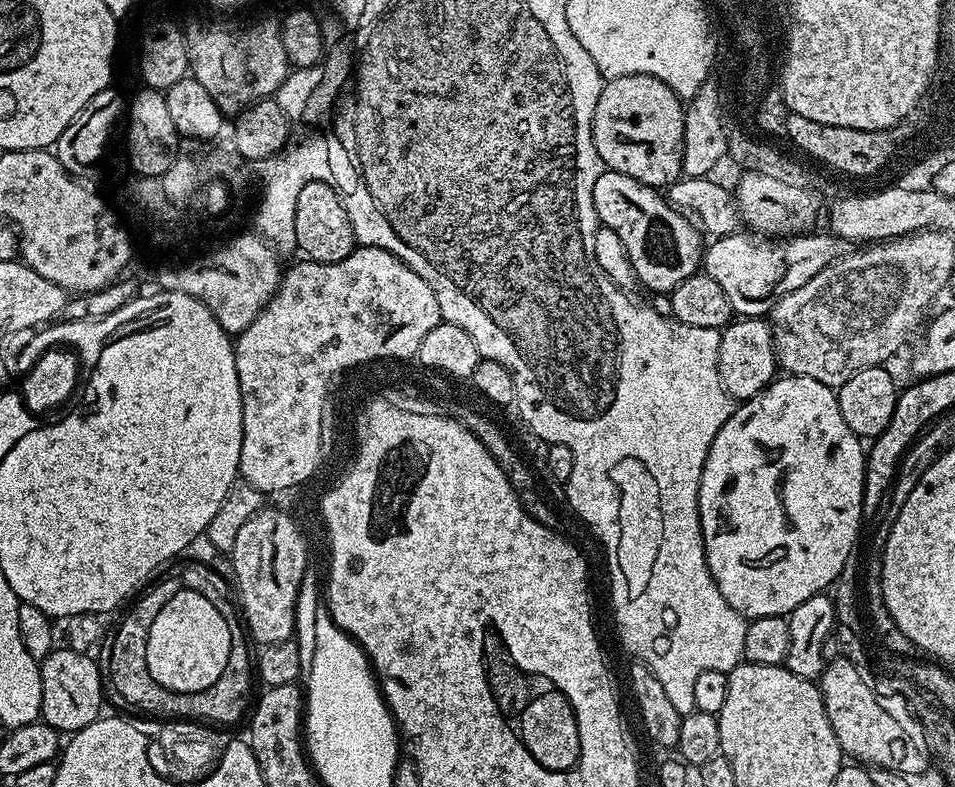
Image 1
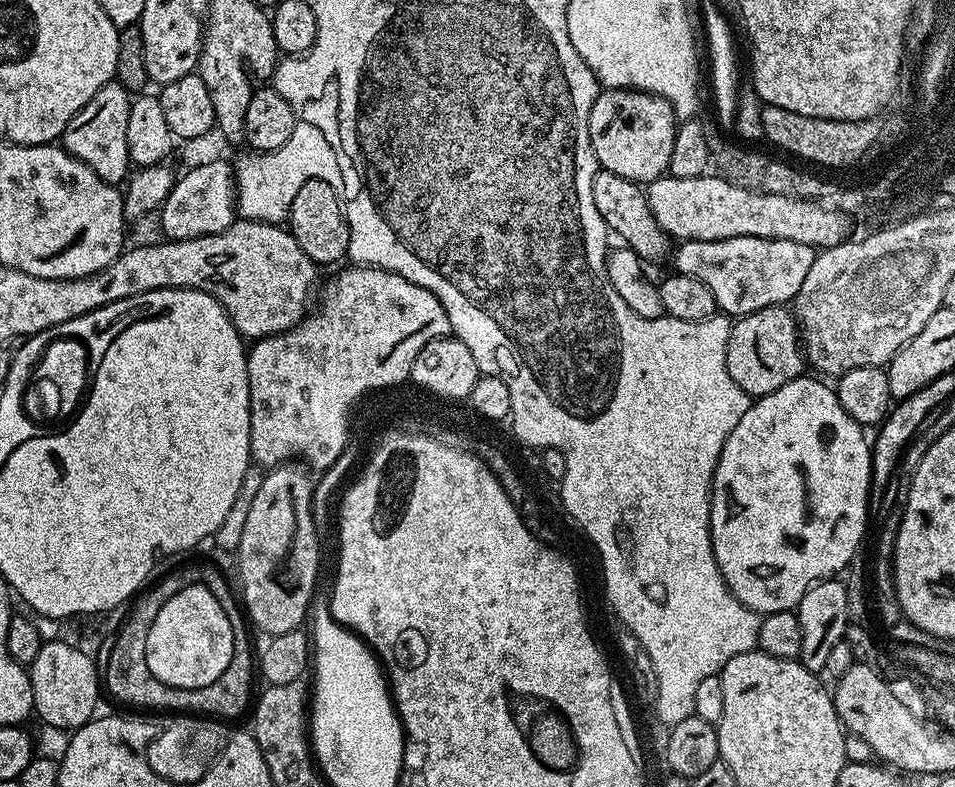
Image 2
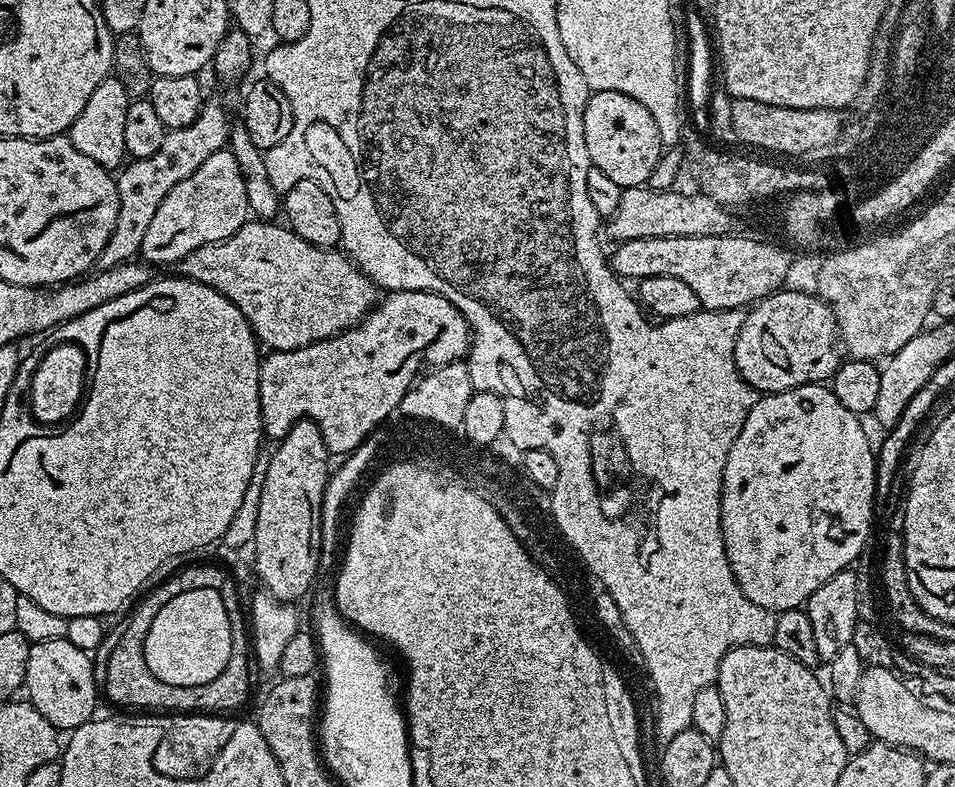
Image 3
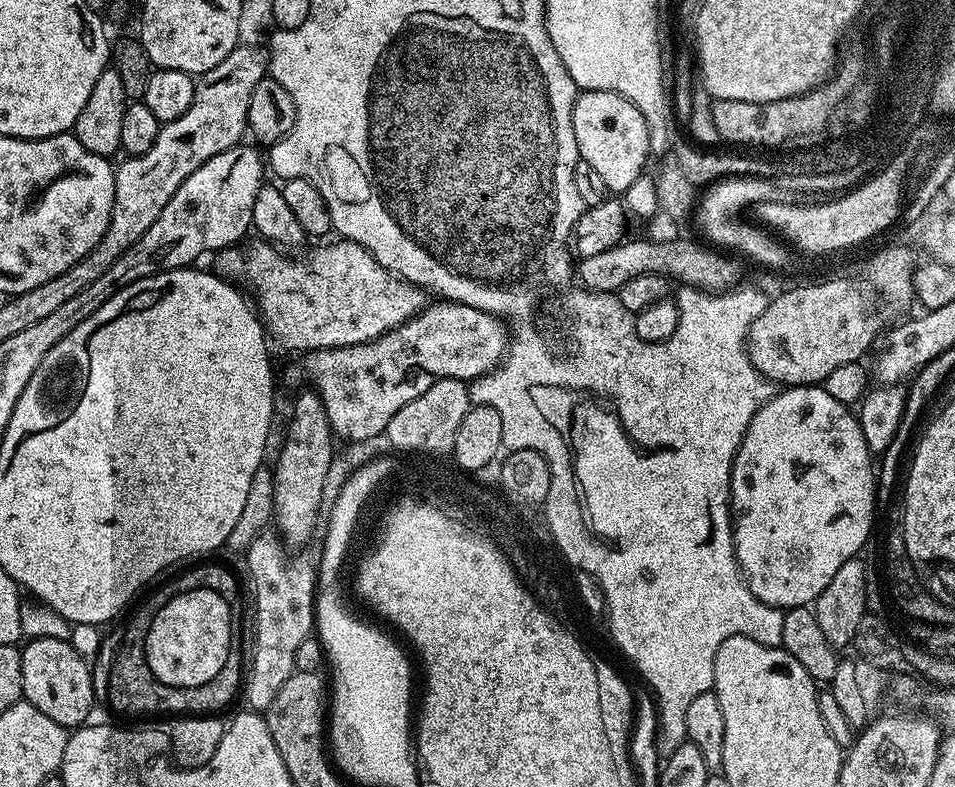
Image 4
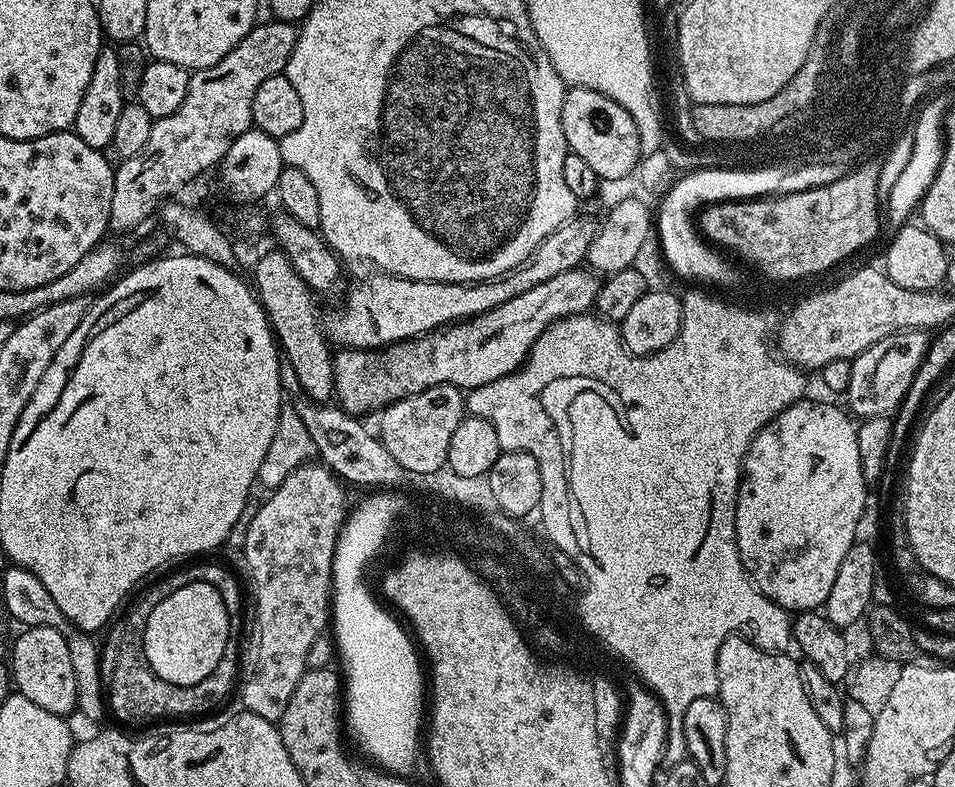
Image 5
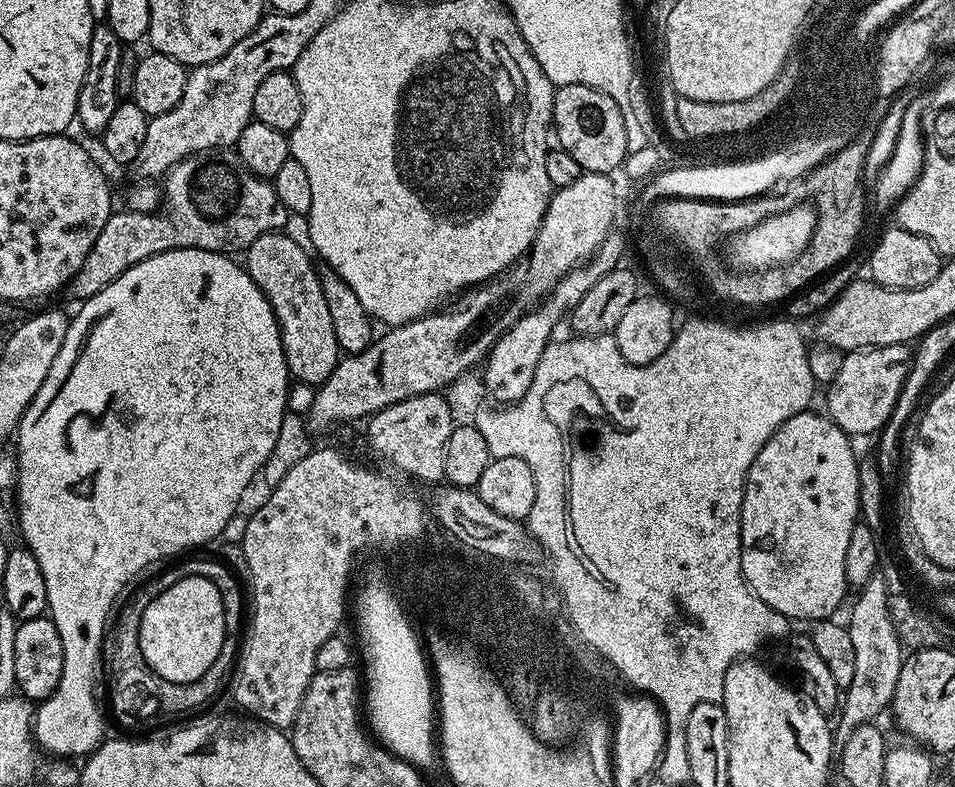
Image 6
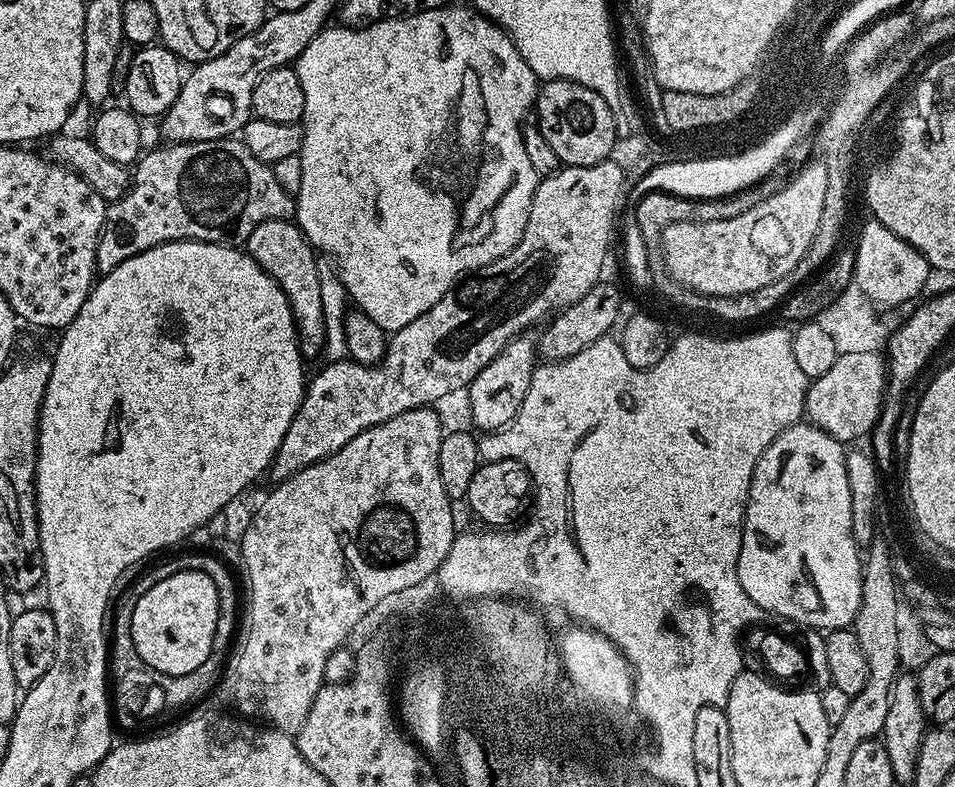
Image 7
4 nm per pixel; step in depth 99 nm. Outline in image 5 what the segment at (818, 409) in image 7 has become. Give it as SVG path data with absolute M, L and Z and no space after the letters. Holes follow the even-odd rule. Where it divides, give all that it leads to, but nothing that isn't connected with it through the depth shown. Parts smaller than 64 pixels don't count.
M908 328L905 332L895 332L870 346L852 361L850 384L846 393L846 408L853 417L888 416L895 413L905 394L914 382L914 374L922 362L930 343L925 329Z

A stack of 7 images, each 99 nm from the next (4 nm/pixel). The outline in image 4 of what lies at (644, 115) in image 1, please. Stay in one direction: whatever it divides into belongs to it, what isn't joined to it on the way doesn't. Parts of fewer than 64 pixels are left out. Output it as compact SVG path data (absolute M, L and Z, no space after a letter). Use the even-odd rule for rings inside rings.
M581 91L572 107L572 121L581 160L590 162L590 166L594 166L594 171L601 176L609 193L623 194L628 187L634 185L636 178L646 172L644 163L650 160L646 118L642 118L640 111L626 98L622 98L617 92Z

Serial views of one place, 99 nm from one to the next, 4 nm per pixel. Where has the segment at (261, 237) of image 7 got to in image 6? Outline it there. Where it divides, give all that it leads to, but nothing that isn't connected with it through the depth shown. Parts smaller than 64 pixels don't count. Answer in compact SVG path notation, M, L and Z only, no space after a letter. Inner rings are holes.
M281 230L262 234L262 238L258 238L258 242L243 253L242 263L274 310L289 377L293 381L301 380L304 384L319 386L330 378L330 374L334 374L342 353L338 338L334 338L334 321L330 318L330 309L326 307L326 294L322 294L320 275L312 266L313 257L307 247L304 249L286 233Z

